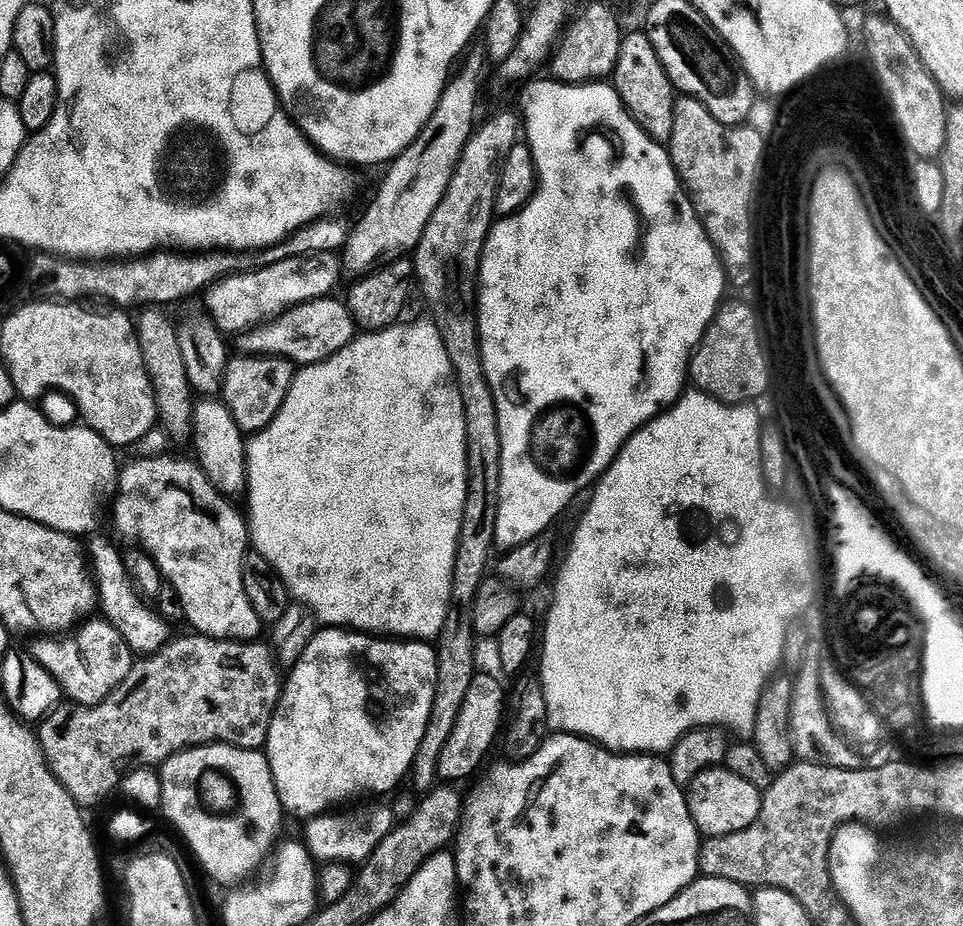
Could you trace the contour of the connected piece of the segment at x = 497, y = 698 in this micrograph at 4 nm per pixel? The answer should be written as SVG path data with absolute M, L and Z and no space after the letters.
M476 674L470 682L465 701L462 702L461 710L458 712L457 721L454 722L453 732L441 752L440 761L437 764L439 779L444 782L468 779L471 781L481 771L480 763L487 758L492 743L495 740L497 743L505 720L506 688L504 692L503 686L492 676Z

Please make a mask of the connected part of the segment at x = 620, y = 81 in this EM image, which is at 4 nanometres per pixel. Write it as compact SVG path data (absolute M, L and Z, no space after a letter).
M640 38L640 40L634 41L632 49L628 49L628 46L621 47L614 73L614 87L620 93L628 113L634 117L637 124L646 129L653 140L667 142L672 139L672 113L674 111L674 95L672 96L672 92L674 93L674 85L671 78L666 74L654 46L649 44L647 39Z

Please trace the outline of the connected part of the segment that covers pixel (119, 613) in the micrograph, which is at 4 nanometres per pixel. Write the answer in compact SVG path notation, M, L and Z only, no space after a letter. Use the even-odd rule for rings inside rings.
M93 539L90 544L90 564L94 569L94 579L102 593L102 612L110 621L111 627L117 632L121 632L124 641L133 653L139 654L144 658L151 658L169 643L168 624L162 617L156 616L152 608L147 608L145 597L136 591L126 566L121 549L116 549L108 540ZM105 596L105 600L104 600Z

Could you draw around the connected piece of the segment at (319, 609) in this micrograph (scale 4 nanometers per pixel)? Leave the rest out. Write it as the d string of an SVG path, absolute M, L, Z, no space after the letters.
M428 318L425 320L416 320L413 324L404 325L404 322L397 322L391 328L384 328L381 332L364 332L357 335L345 348L338 350L338 354L334 354L329 360L322 360L319 364L309 364L301 367L297 371L296 377L292 379L290 390L286 394L286 402L282 402L282 406L278 410L278 414L274 418L274 422L270 422L270 426L266 426L262 431L255 433L247 441L246 455L248 457L248 486L246 489L246 497L248 496L248 512L246 511L246 523L250 529L250 540L254 545L255 551L264 557L265 562L272 567L273 572L284 581L284 585L288 588L288 595L297 605L303 605L305 609L321 625L329 628L343 628L361 634L371 634L377 638L407 638L412 642L432 642L439 637L446 622L448 608L451 606L451 588L452 575L454 574L454 562L456 561L456 537L458 535L458 517L463 513L464 503L466 502L466 494L468 493L468 482L466 472L463 467L460 468L456 464L444 464L444 448L448 452L452 452L456 448L456 440L458 444L458 428L452 424L448 424L444 429L432 428L428 432L428 408L432 411L432 416L436 420L440 420L444 416L444 388L440 383L444 380L444 375L449 375L452 363L446 354L446 346L442 342L442 334L438 330L438 326Z

